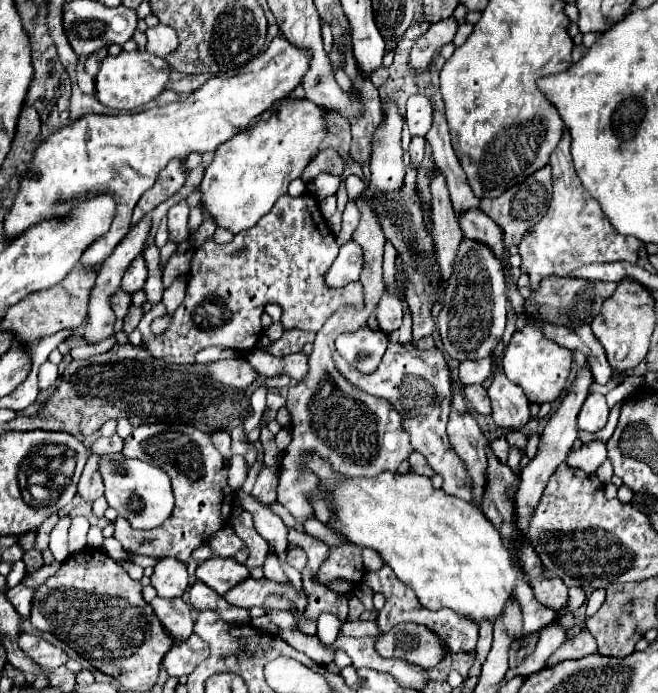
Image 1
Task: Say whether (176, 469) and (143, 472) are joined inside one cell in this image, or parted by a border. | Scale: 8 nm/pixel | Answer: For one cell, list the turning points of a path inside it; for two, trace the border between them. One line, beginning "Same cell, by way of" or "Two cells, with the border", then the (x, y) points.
Two cells, with the border (159, 526), (167, 521), (174, 509), (174, 495), (170, 477), (156, 465), (151, 465), (140, 459), (125, 457), (122, 453)

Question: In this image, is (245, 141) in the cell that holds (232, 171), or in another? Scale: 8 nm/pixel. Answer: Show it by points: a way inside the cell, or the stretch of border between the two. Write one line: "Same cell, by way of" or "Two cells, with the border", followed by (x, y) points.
Same cell, by way of (241, 156)

